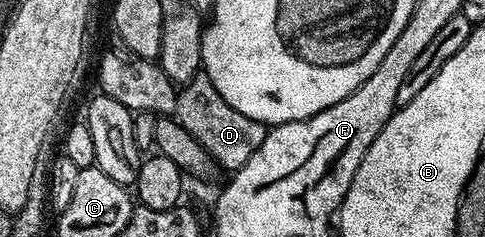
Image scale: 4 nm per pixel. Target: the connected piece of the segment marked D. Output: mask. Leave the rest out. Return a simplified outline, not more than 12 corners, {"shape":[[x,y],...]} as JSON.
{"shape":[[200,72],[177,91],[173,117],[227,172],[267,127],[236,112]]}

